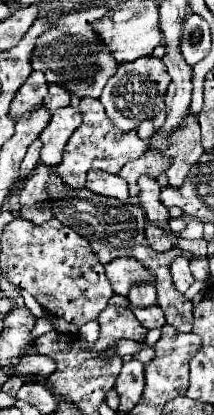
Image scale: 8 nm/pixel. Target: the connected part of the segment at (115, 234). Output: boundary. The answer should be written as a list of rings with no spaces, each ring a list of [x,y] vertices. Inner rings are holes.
[[[50,171],[50,179],[46,181],[46,191],[48,191],[48,201],[52,205],[54,217],[62,225],[74,229],[78,235],[88,239],[102,265],[110,263],[116,257],[138,259],[150,271],[150,275],[156,277],[156,289],[158,289],[156,305],[162,307],[166,321],[170,325],[174,325],[180,333],[192,331],[192,307],[194,305],[192,305],[190,299],[186,299],[182,293],[178,293],[174,289],[174,283],[170,279],[170,263],[176,257],[194,259],[196,257],[194,253],[182,251],[182,249],[176,249],[176,247],[166,251],[166,253],[156,253],[154,249],[150,249],[148,243],[146,243],[146,237],[144,237],[146,215],[144,215],[140,205],[128,205],[128,203],[122,203],[122,201],[112,199],[112,197],[100,197],[86,187],[82,191],[74,191],[72,187],[66,187],[66,183],[62,183],[62,179],[58,179],[56,171]]]

